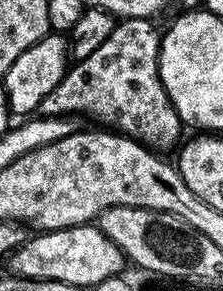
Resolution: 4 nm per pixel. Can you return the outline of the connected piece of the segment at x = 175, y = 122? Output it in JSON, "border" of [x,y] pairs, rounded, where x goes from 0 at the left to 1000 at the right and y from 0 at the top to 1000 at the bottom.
{"border":[[[552,65],[543,76],[516,79],[502,117],[484,117],[484,131],[466,131],[466,144],[448,155],[417,186],[395,186],[395,199],[345,210],[300,244],[296,265],[274,275],[251,296],[251,309],[233,309],[233,323],[215,323],[179,351],[170,385],[197,399],[309,399],[318,405],[354,405],[350,399],[408,399],[422,412],[444,412],[444,430],[489,433],[498,443],[525,447],[534,457],[561,460],[659,502],[709,502],[691,495],[762,495],[798,464],[825,450],[825,430],[807,402],[798,402],[798,381],[771,364],[771,351],[753,337],[753,323],[735,309],[726,292],[726,271],[717,268],[717,241],[709,237],[709,155],[717,148],[713,100],[691,100],[668,65],[650,69],[570,69]]]}

